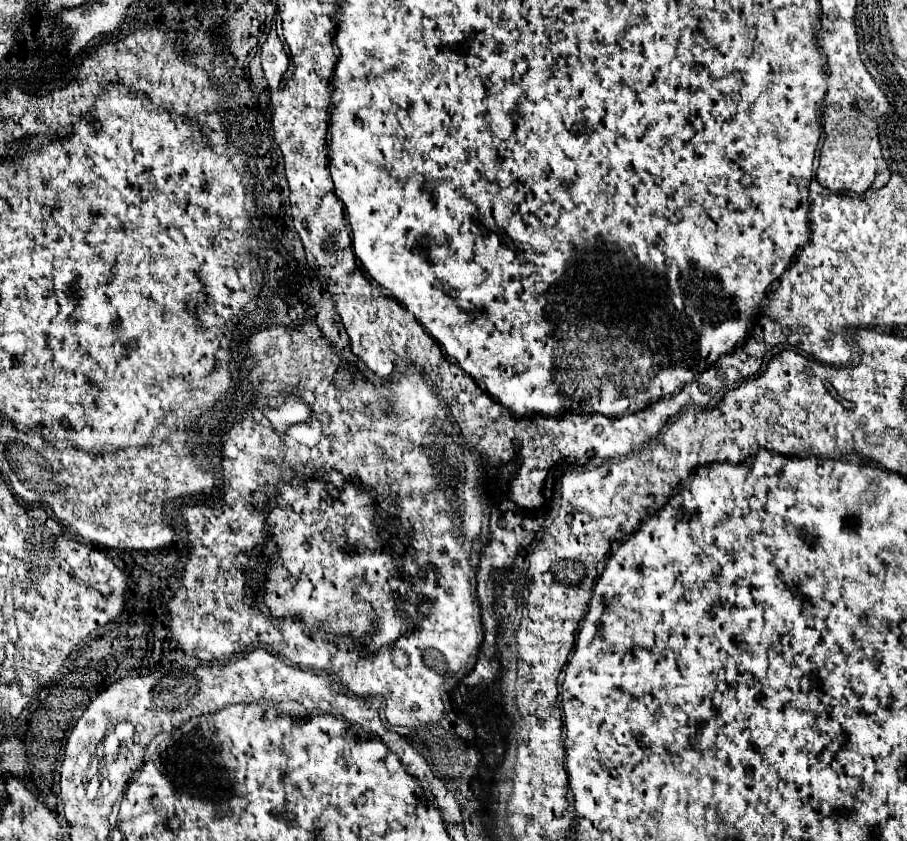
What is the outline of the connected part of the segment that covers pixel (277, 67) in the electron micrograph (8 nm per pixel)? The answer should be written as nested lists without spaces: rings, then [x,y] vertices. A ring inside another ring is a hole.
[[[272,26],[269,32],[269,38],[267,42],[263,44],[263,54],[261,54],[261,60],[263,60],[263,72],[265,72],[265,78],[273,88],[279,88],[279,84],[283,82],[283,76],[289,68],[289,56],[287,52],[283,50],[283,44],[281,40],[277,38],[276,29]]]

